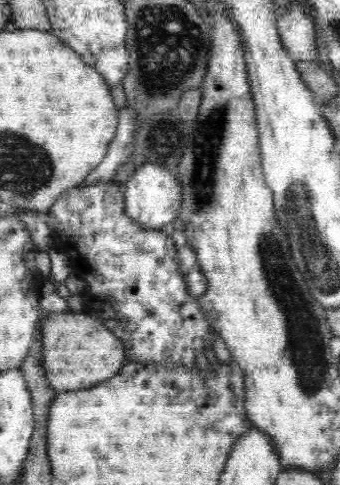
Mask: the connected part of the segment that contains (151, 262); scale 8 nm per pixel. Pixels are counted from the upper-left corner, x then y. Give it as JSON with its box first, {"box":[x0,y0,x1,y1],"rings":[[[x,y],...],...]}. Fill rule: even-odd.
{"box":[46,182,215,366],"rings":[[[111,182],[64,191],[46,214],[53,246],[67,255],[72,272],[86,283],[86,289],[80,293],[83,313],[95,315],[122,340],[127,363],[132,360],[157,360],[173,366],[191,363],[197,351],[212,345],[215,331],[211,330],[207,316],[200,313],[198,301],[187,292],[185,276],[177,264],[175,241],[161,230],[145,230],[134,225],[124,215],[123,195],[119,186]]]}

